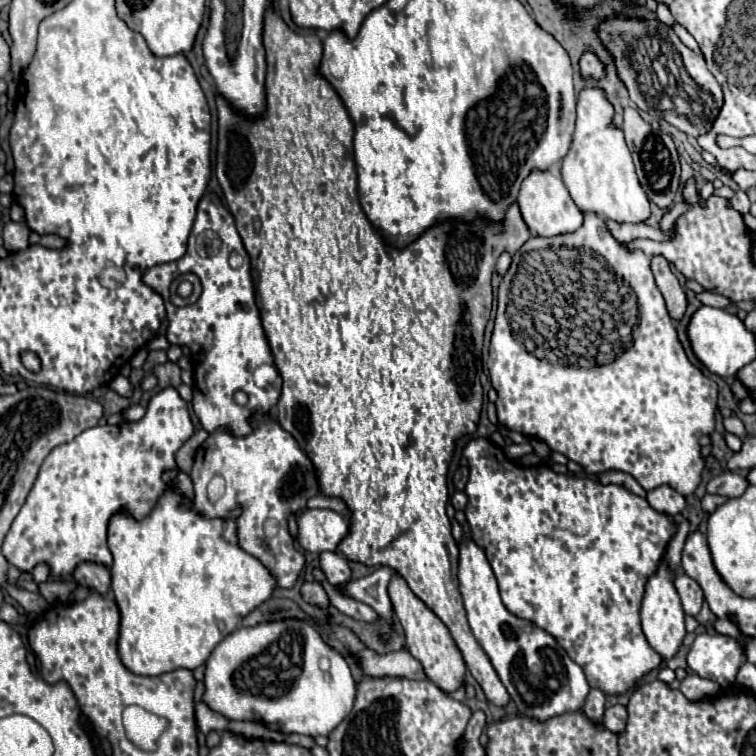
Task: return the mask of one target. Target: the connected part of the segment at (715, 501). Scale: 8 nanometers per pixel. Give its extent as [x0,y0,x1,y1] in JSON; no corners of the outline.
[702,495,726,513]

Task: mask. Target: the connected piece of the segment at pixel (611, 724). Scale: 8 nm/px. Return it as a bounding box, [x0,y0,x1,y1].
[602,705,626,733]

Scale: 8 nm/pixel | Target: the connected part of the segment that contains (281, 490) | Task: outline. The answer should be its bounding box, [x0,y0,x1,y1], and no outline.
[190,413,320,587]

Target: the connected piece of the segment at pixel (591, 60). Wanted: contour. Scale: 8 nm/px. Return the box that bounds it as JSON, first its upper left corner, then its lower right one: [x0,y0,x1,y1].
[580,53,604,79]

